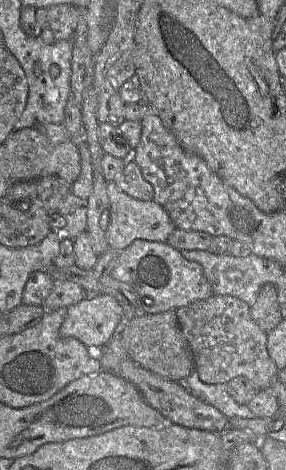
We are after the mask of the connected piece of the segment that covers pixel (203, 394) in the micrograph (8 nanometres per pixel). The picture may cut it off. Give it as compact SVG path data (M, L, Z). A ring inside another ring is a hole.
M196 370L185 380L184 386L202 401L216 407L228 418L255 418L255 414L247 405L238 404L228 393L227 383L208 384L203 382Z

